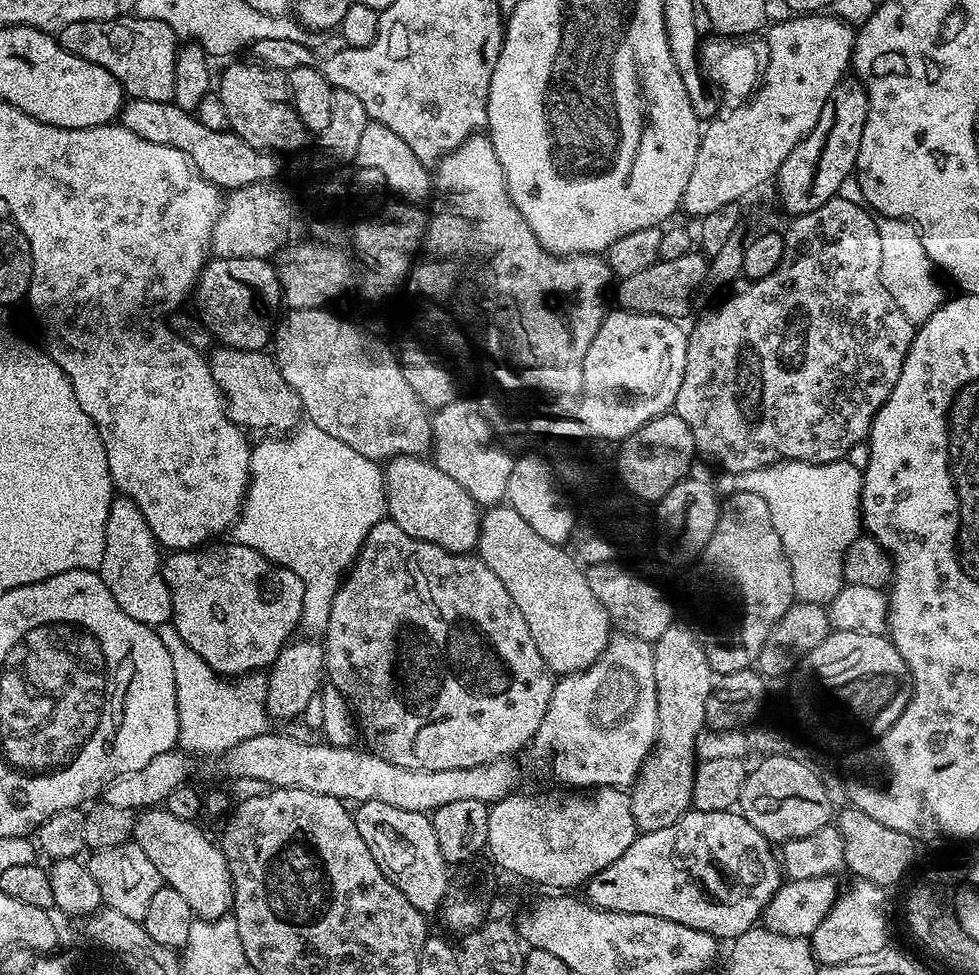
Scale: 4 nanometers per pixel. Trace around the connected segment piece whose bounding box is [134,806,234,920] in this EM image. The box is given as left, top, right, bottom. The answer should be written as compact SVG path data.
M163 807L144 810L136 816L134 842L158 866L161 881L178 890L190 902L193 917L202 920L220 920L234 908L234 877L228 868L224 849L200 829L199 823L174 818Z

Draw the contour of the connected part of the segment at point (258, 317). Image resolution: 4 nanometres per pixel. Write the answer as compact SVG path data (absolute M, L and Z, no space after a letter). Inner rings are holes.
M247 256L246 258L212 258L205 263L200 271L200 278L194 285L194 300L200 307L199 319L205 328L212 333L213 337L221 345L229 348L251 348L260 350L265 347L264 343L271 341L274 336L274 323L272 319L276 311L282 308L280 284L276 281L276 272L273 265L262 256Z

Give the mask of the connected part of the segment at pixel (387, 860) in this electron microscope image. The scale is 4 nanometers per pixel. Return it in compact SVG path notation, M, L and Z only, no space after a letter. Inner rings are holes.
M363 801L355 809L358 834L362 834L362 842L370 846L370 854L378 862L378 866L406 894L411 904L423 910L426 902L441 905L444 895L450 890L448 884L449 865L444 863L442 850L438 850L438 838L434 838L434 826L425 813L398 810L398 806L390 806L386 802Z

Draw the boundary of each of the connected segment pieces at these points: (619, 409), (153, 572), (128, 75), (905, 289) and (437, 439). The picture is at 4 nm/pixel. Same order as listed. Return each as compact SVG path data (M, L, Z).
M627 310L609 311L604 317L602 326L598 326L598 334L594 334L594 342L590 342L590 350L586 350L586 362L582 370L582 394L578 401L578 419L584 424L585 429L589 433L593 432L600 440L616 440L615 442L623 442L627 436L634 434L634 430L638 430L642 426L646 426L646 422L650 422L654 418L665 415L675 405L678 398L678 386L682 386L682 374L686 370L686 346L688 345L688 332L680 329L681 326L677 321L669 320L666 316L651 316L650 314L638 314Z
M123 494L113 497L107 518L106 545L98 571L122 612L134 621L142 622L145 628L159 628L172 619L172 595L165 582L159 554L159 544L140 507Z
M139 18L70 22L70 26L59 32L58 39L70 54L78 54L78 58L102 66L102 70L110 70L131 99L146 102L172 100L176 85L178 37L166 22Z
M884 218L877 223L876 229L878 242L882 246L882 282L886 282L890 294L894 294L894 302L898 302L902 314L906 314L906 318L910 318L914 326L919 326L931 318L946 300L943 286L936 281L937 273L934 271L932 259L922 246L915 224L906 220Z
M458 398L431 413L432 447L431 455L442 474L450 474L458 486L481 506L496 506L507 497L514 456L498 439L489 419L479 407L465 398Z

